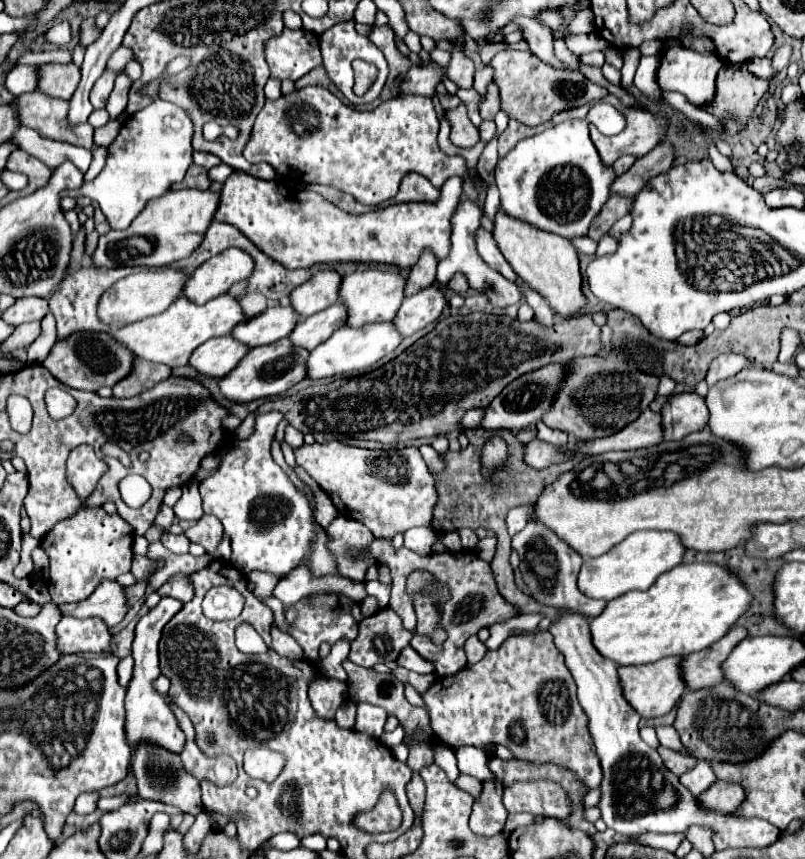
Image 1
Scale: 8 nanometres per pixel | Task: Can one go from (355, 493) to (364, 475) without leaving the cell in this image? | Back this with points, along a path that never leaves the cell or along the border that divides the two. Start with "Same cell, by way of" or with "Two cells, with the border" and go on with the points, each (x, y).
Same cell, by way of (359, 484)

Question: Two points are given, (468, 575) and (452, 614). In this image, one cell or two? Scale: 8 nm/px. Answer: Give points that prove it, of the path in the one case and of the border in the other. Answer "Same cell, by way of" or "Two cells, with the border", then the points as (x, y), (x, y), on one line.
Same cell, by way of (464, 584)

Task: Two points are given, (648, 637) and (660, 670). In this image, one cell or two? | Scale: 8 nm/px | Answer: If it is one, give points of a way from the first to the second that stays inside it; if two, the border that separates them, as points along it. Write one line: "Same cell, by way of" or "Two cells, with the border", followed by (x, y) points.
Two cells, with the border (618, 666), (642, 665), (647, 663), (654, 663), (655, 661), (660, 661), (665, 657), (684, 656)

